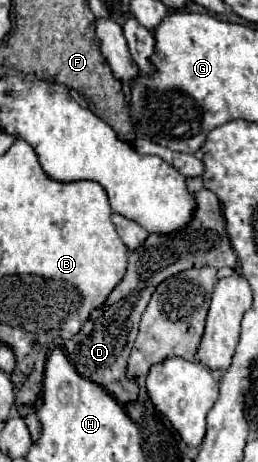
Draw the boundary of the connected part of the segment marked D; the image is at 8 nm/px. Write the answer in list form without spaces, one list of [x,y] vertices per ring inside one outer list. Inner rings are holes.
[[[200,189],[198,193],[194,193],[194,201],[196,201],[196,209],[192,213],[190,223],[184,229],[168,233],[168,235],[150,233],[148,239],[138,249],[128,251],[128,269],[126,269],[124,279],[114,287],[114,291],[104,301],[104,305],[100,305],[96,311],[92,311],[90,319],[82,325],[82,329],[76,337],[72,337],[68,341],[54,339],[40,351],[32,373],[24,381],[22,389],[16,393],[16,405],[34,405],[34,401],[42,393],[46,355],[48,355],[48,349],[54,345],[62,347],[68,353],[68,359],[72,361],[72,365],[76,367],[76,371],[82,377],[104,387],[118,403],[126,405],[130,401],[136,401],[138,383],[134,379],[128,379],[126,365],[128,365],[128,355],[130,355],[136,335],[138,335],[142,313],[146,311],[156,287],[164,279],[168,279],[180,271],[186,271],[186,269],[206,267],[206,265],[210,265],[214,269],[236,267],[236,253],[230,247],[230,239],[224,229],[222,209],[220,209],[216,195],[208,189]]]

